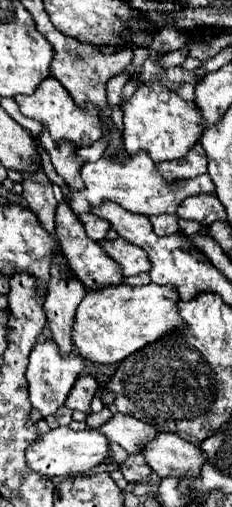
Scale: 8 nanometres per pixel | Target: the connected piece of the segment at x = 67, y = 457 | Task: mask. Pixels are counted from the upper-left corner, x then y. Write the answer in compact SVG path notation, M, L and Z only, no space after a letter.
M67 426L53 428L45 436L39 436L31 442L27 448L27 466L37 472L43 478L55 478L55 476L71 476L77 472L85 472L97 464L101 464L105 458L109 458L109 440L95 432L95 430L83 430L75 432Z

